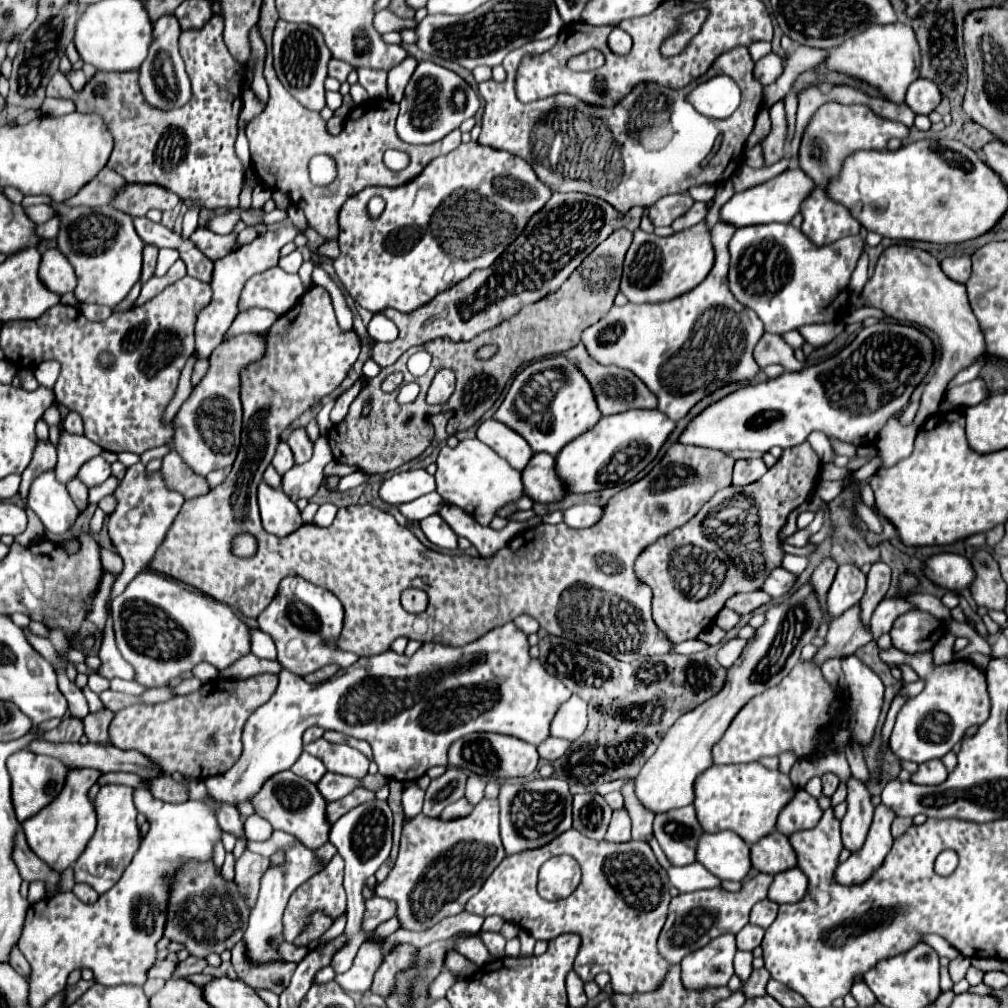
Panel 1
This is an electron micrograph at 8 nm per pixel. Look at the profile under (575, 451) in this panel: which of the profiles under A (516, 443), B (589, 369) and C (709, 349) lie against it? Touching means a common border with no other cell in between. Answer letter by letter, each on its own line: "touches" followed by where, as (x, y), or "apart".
A: apart
B: touches (629, 409)
C: touches (666, 415)

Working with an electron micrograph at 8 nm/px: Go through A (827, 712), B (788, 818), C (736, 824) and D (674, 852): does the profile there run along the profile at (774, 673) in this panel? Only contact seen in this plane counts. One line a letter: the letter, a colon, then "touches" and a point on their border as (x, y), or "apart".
A: touches (744, 705)
B: apart
C: touches (695, 782)
D: touches (673, 809)

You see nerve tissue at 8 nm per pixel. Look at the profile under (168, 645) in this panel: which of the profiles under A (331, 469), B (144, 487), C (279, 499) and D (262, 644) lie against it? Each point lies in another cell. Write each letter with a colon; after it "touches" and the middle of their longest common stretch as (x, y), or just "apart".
A: apart
B: touches (126, 585)
C: apart
D: touches (249, 639)

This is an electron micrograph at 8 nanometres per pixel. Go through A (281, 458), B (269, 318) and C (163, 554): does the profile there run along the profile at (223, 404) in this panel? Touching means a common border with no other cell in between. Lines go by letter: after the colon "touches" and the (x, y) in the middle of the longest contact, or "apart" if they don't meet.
A: apart
B: touches (244, 332)
C: touches (241, 398)

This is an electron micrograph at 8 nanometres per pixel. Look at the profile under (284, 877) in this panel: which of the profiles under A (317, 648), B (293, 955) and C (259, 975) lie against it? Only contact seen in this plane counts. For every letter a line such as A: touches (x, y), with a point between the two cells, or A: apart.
A: apart
B: touches (277, 950)
C: touches (253, 960)

